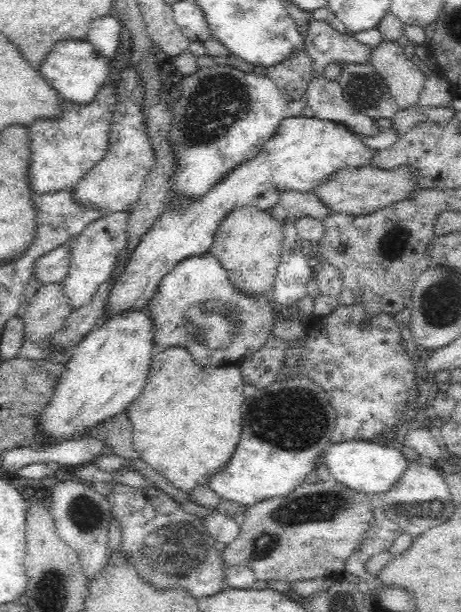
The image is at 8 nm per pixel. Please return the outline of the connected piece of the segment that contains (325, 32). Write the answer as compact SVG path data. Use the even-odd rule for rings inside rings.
M311 19L305 37L306 51L315 67L315 75L324 73L324 69L333 62L369 64L371 48L358 42L350 33L340 33L327 22Z

